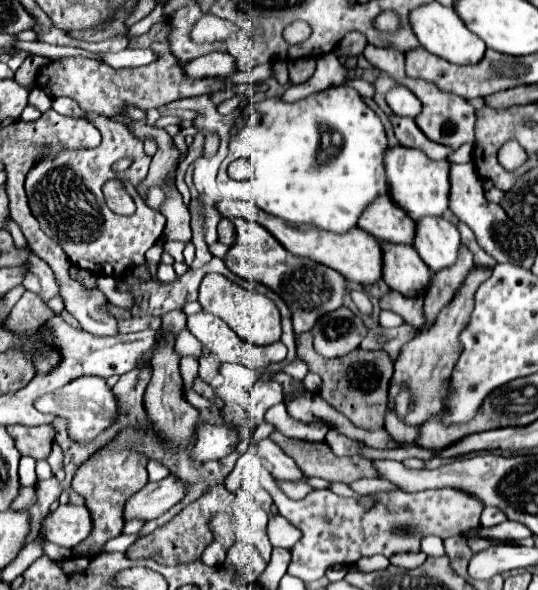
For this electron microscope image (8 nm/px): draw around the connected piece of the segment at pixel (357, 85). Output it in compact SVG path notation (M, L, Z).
M354 78L354 80L348 80L344 86L350 86L350 88L358 90L358 94L360 94L362 98L372 98L372 96L374 96L374 86L372 86L370 82L366 82L366 80Z

